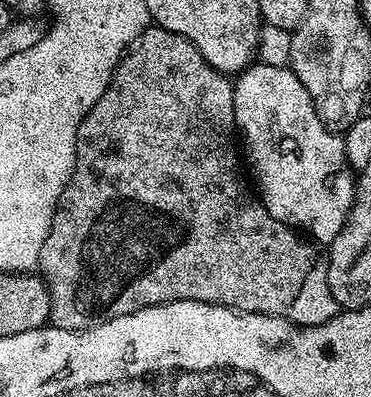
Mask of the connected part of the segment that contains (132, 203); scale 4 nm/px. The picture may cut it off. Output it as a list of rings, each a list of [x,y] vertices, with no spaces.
[[[149,25],[128,46],[128,50],[121,57],[116,71],[112,74],[106,93],[102,93],[94,109],[90,109],[90,113],[78,129],[76,166],[73,167],[72,176],[68,178],[68,183],[56,202],[56,212],[52,214],[52,224],[42,245],[38,271],[50,293],[51,326],[71,331],[85,331],[102,325],[114,317],[122,317],[147,307],[157,307],[174,301],[198,301],[228,307],[232,311],[287,316],[290,305],[294,305],[294,297],[298,297],[298,289],[302,289],[302,281],[306,281],[306,273],[310,273],[312,268],[313,244],[297,234],[293,228],[282,225],[282,221],[274,221],[274,217],[270,217],[264,204],[250,190],[245,172],[244,175],[240,172],[242,159],[241,156],[240,159],[236,156],[237,140],[236,143],[232,140],[232,134],[235,136],[238,131],[234,117],[232,89],[233,84],[225,72],[214,69],[210,61],[206,61],[206,57],[198,53],[192,42],[170,29]]]

